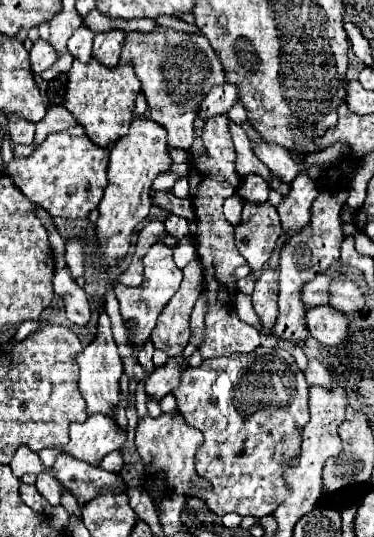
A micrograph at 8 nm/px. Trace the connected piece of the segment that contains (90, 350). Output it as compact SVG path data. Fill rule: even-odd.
M103 306L99 310L99 322L97 322L95 340L91 344L87 344L81 354L77 354L77 364L81 368L79 390L81 390L81 394L83 394L85 402L87 402L87 412L89 414L103 412L103 414L113 416L111 408L115 404L119 404L119 378L121 378L121 372L123 372L123 362L121 362L121 358L117 354L117 344L115 344L113 334L111 334L111 322L109 322L109 316L107 316Z

